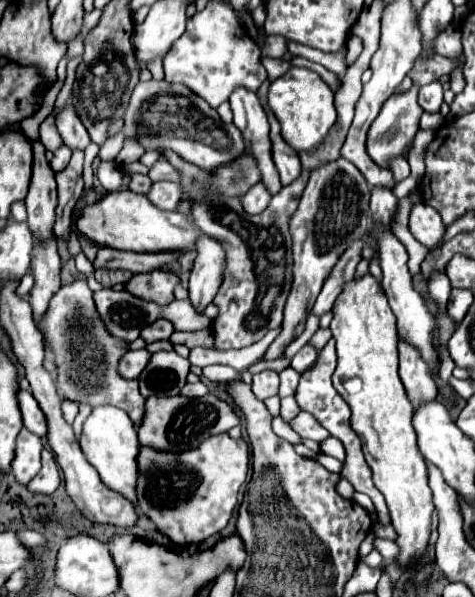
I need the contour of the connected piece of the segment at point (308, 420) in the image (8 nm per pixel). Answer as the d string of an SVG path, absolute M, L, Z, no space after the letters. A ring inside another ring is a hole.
M300 412L298 416L294 416L288 424L290 424L290 428L292 428L294 432L298 432L302 438L310 438L310 440L316 440L316 442L328 438L328 432L326 432L308 412Z

